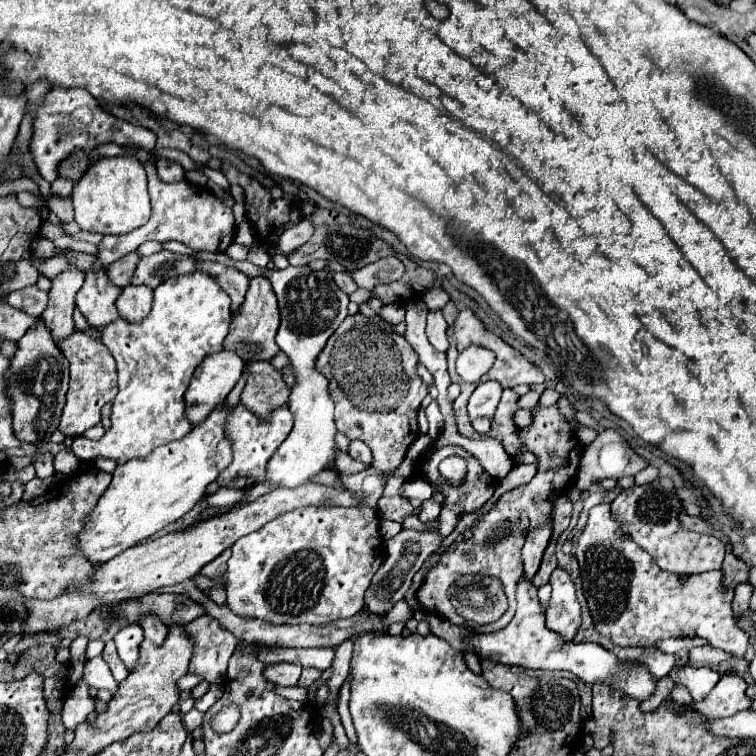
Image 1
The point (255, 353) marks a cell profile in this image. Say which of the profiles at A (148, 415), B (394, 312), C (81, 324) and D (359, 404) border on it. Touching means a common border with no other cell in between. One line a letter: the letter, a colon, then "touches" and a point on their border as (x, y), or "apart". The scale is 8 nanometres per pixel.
A: touches (228, 332)
B: apart
C: apart
D: apart

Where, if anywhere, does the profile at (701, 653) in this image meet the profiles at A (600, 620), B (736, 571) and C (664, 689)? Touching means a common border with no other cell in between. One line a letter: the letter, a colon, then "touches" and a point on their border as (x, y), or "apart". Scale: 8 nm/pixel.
A: touches (721, 649)
B: apart
C: apart

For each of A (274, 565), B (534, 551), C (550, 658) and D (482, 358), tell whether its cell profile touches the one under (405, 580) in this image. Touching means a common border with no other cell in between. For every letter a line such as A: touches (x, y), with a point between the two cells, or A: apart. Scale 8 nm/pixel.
A: touches (374, 573)
B: apart
C: apart
D: apart

